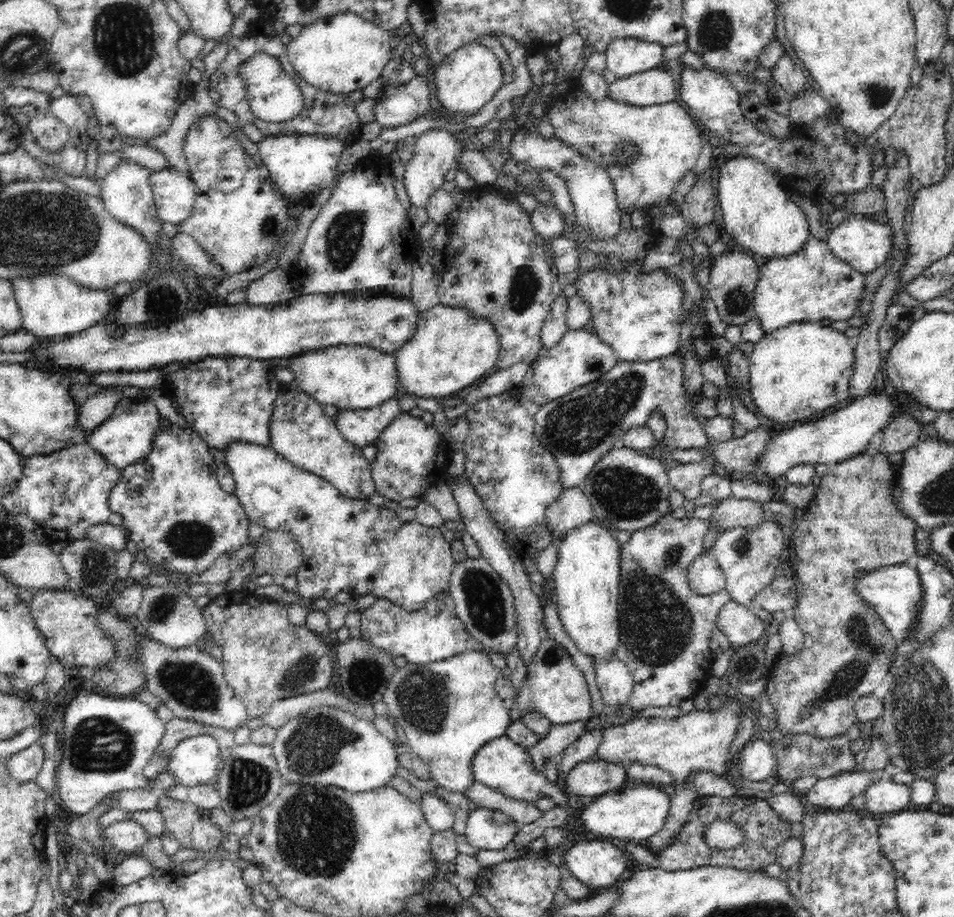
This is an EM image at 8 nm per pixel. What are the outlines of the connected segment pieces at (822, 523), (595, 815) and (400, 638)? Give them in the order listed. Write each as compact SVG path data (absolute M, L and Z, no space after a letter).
M880 453L871 457L860 454L835 463L830 472L821 477L805 515L791 528L796 562L788 569L803 591L791 615L804 633L804 644L798 654L779 658L773 664L774 672L771 677L767 675L765 689L774 707L777 728L783 736L810 734L826 738L846 735L852 725L859 724L854 711L856 701L862 696L872 695L890 672L898 643L876 611L854 590L854 581L856 577L877 568L913 563L917 557L914 530L918 526L892 502L896 472L894 465L888 461L888 455Z
M644 783L634 788L624 788L596 797L592 804L584 807L578 820L586 832L595 834L602 840L628 838L628 840L647 841L664 826L670 803L671 797L666 794L662 786Z
M446 592L442 598L432 600L428 608L410 614L401 606L378 597L371 606L361 613L361 638L379 650L387 651L393 657L402 657L407 662L426 665L440 660L448 660L452 656L464 654L470 649L482 650L475 638L466 631L462 620L458 618L455 602Z

